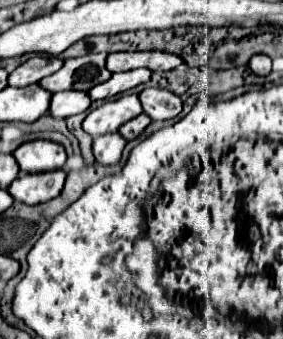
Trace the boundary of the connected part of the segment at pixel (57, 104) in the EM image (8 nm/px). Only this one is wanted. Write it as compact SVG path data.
M70 89L70 93L54 93L52 95L50 113L52 113L52 117L68 119L72 115L86 111L90 107L90 103L92 103L92 99L88 93L74 93L74 89Z

